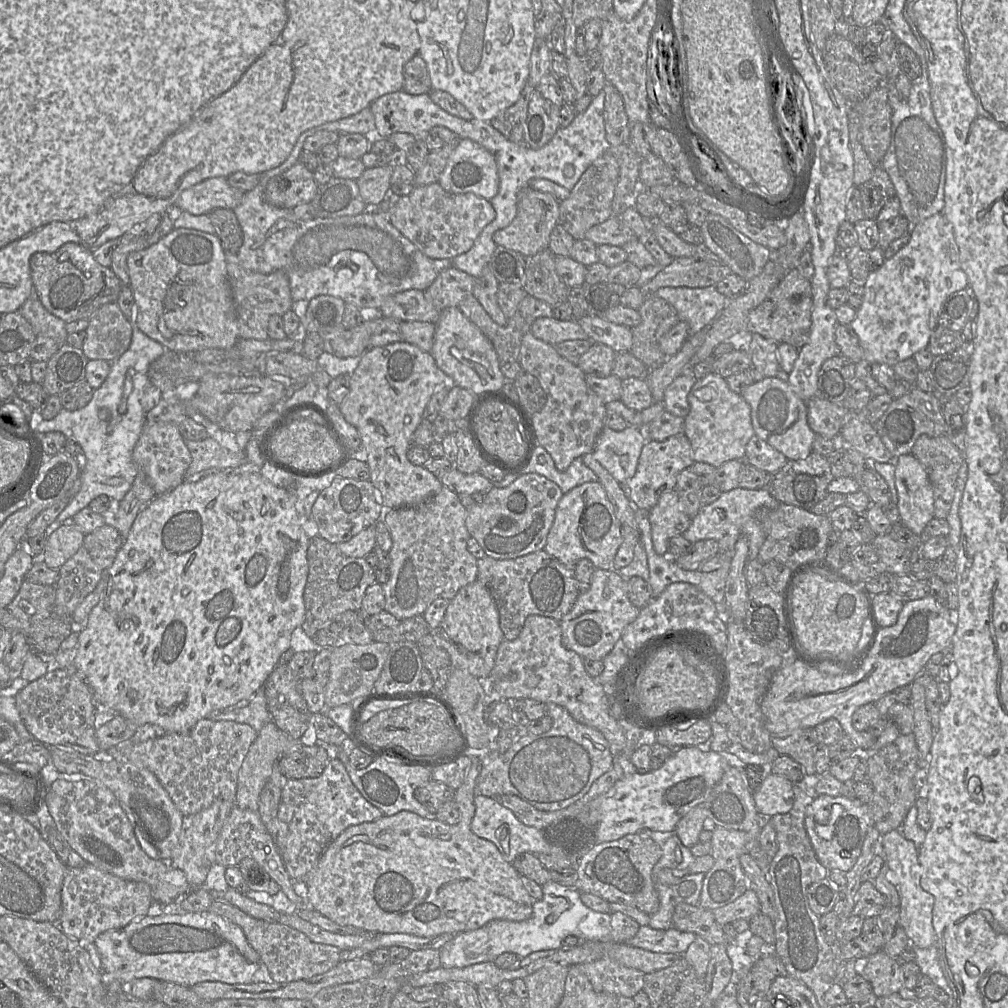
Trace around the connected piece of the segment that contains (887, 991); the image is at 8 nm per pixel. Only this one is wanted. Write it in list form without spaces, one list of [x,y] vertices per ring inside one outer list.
[[[883,950],[870,954],[861,962],[860,975],[871,983],[873,992],[877,997],[898,993],[904,986],[904,974],[899,959],[890,957]]]

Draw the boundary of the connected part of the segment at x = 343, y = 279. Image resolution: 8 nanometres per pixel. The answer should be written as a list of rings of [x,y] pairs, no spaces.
[[[366,107],[350,117],[315,126],[299,136],[289,157],[282,164],[258,174],[259,183],[257,186],[246,192],[242,201],[232,209],[243,233],[243,244],[236,254],[243,268],[261,274],[270,274],[278,270],[285,272],[289,278],[293,302],[310,301],[320,295],[329,295],[355,305],[367,315],[369,311],[379,311],[384,299],[390,295],[407,290],[424,292],[443,270],[452,267],[451,259],[432,259],[425,256],[391,224],[389,217],[381,216],[373,210],[366,210],[362,214],[354,216],[314,218],[304,221],[297,218],[292,209],[278,208],[265,201],[264,193],[269,181],[291,168],[298,161],[304,150],[304,142],[308,137],[324,130],[376,137],[375,129],[375,119],[370,107]]]

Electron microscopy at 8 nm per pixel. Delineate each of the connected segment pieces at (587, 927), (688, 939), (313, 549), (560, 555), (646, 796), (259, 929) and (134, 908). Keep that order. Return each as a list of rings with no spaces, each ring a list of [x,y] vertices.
[[[554,881],[542,885],[543,898],[533,904],[532,916],[523,921],[492,920],[476,930],[461,932],[442,946],[440,951],[441,967],[464,968],[482,962],[493,962],[504,952],[512,952],[520,958],[541,950],[559,949],[561,942],[567,936],[577,936],[582,941],[610,941],[611,940],[611,914],[601,913],[588,908],[580,898],[580,891],[576,888],[567,888]]]
[[[649,925],[640,926],[637,934],[627,944],[655,953],[684,954],[695,940],[696,934],[675,928],[656,930]]]
[[[319,535],[309,540],[307,560],[309,573],[303,595],[305,619],[301,627],[312,638],[319,629],[335,621],[345,611],[361,609],[367,587],[376,582],[374,568],[364,558],[345,556],[337,545]]]
[[[586,482],[563,494],[559,500],[544,550],[568,567],[588,558],[596,568],[614,570],[613,561],[622,543],[621,527],[601,483]]]
[[[696,746],[682,747],[669,756],[660,768],[645,774],[631,770],[629,760],[629,770],[606,794],[602,795],[599,806],[599,822],[593,831],[594,843],[618,840],[627,834],[635,834],[641,829],[659,832],[674,831],[677,822],[683,816],[708,798],[711,790],[720,781],[727,768],[742,768],[744,771],[745,765],[735,755],[726,751],[702,751]]]
[[[214,900],[209,911],[238,925],[251,947],[259,954],[274,982],[285,983],[309,979],[323,974],[340,962],[341,950],[333,945],[315,943],[304,933],[278,922],[267,922],[252,918],[237,907],[222,900]]]
[[[89,863],[81,868],[65,869],[61,900],[61,915],[57,924],[68,937],[81,944],[93,943],[101,933],[121,929],[133,920],[146,916],[153,903],[152,888],[147,883],[124,880]]]

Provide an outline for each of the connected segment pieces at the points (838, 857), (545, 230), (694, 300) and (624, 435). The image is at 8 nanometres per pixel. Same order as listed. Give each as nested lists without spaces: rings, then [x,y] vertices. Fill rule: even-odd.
[[[818,795],[806,807],[804,826],[818,861],[828,870],[848,872],[861,854],[868,829],[873,826],[870,806],[857,798]]]
[[[525,187],[517,196],[517,214],[512,223],[493,234],[497,246],[519,252],[525,257],[531,257],[549,247],[550,235],[559,221],[560,202],[550,193],[541,192],[531,187]]]
[[[715,286],[662,287],[654,295],[675,308],[679,321],[688,324],[689,337],[710,325],[729,300]]]
[[[628,425],[622,431],[604,426],[592,454],[615,480],[626,484],[635,475],[647,440],[644,429],[637,426]]]

